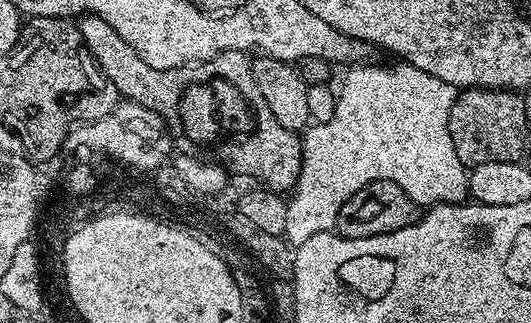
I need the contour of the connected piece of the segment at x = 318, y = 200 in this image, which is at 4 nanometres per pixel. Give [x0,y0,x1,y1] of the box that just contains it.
[283,64,469,247]

